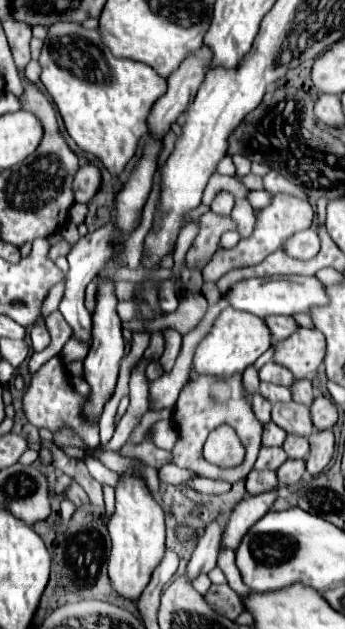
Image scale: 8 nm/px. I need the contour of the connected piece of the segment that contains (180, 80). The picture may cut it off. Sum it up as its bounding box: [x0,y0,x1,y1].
[148,45,212,137]

